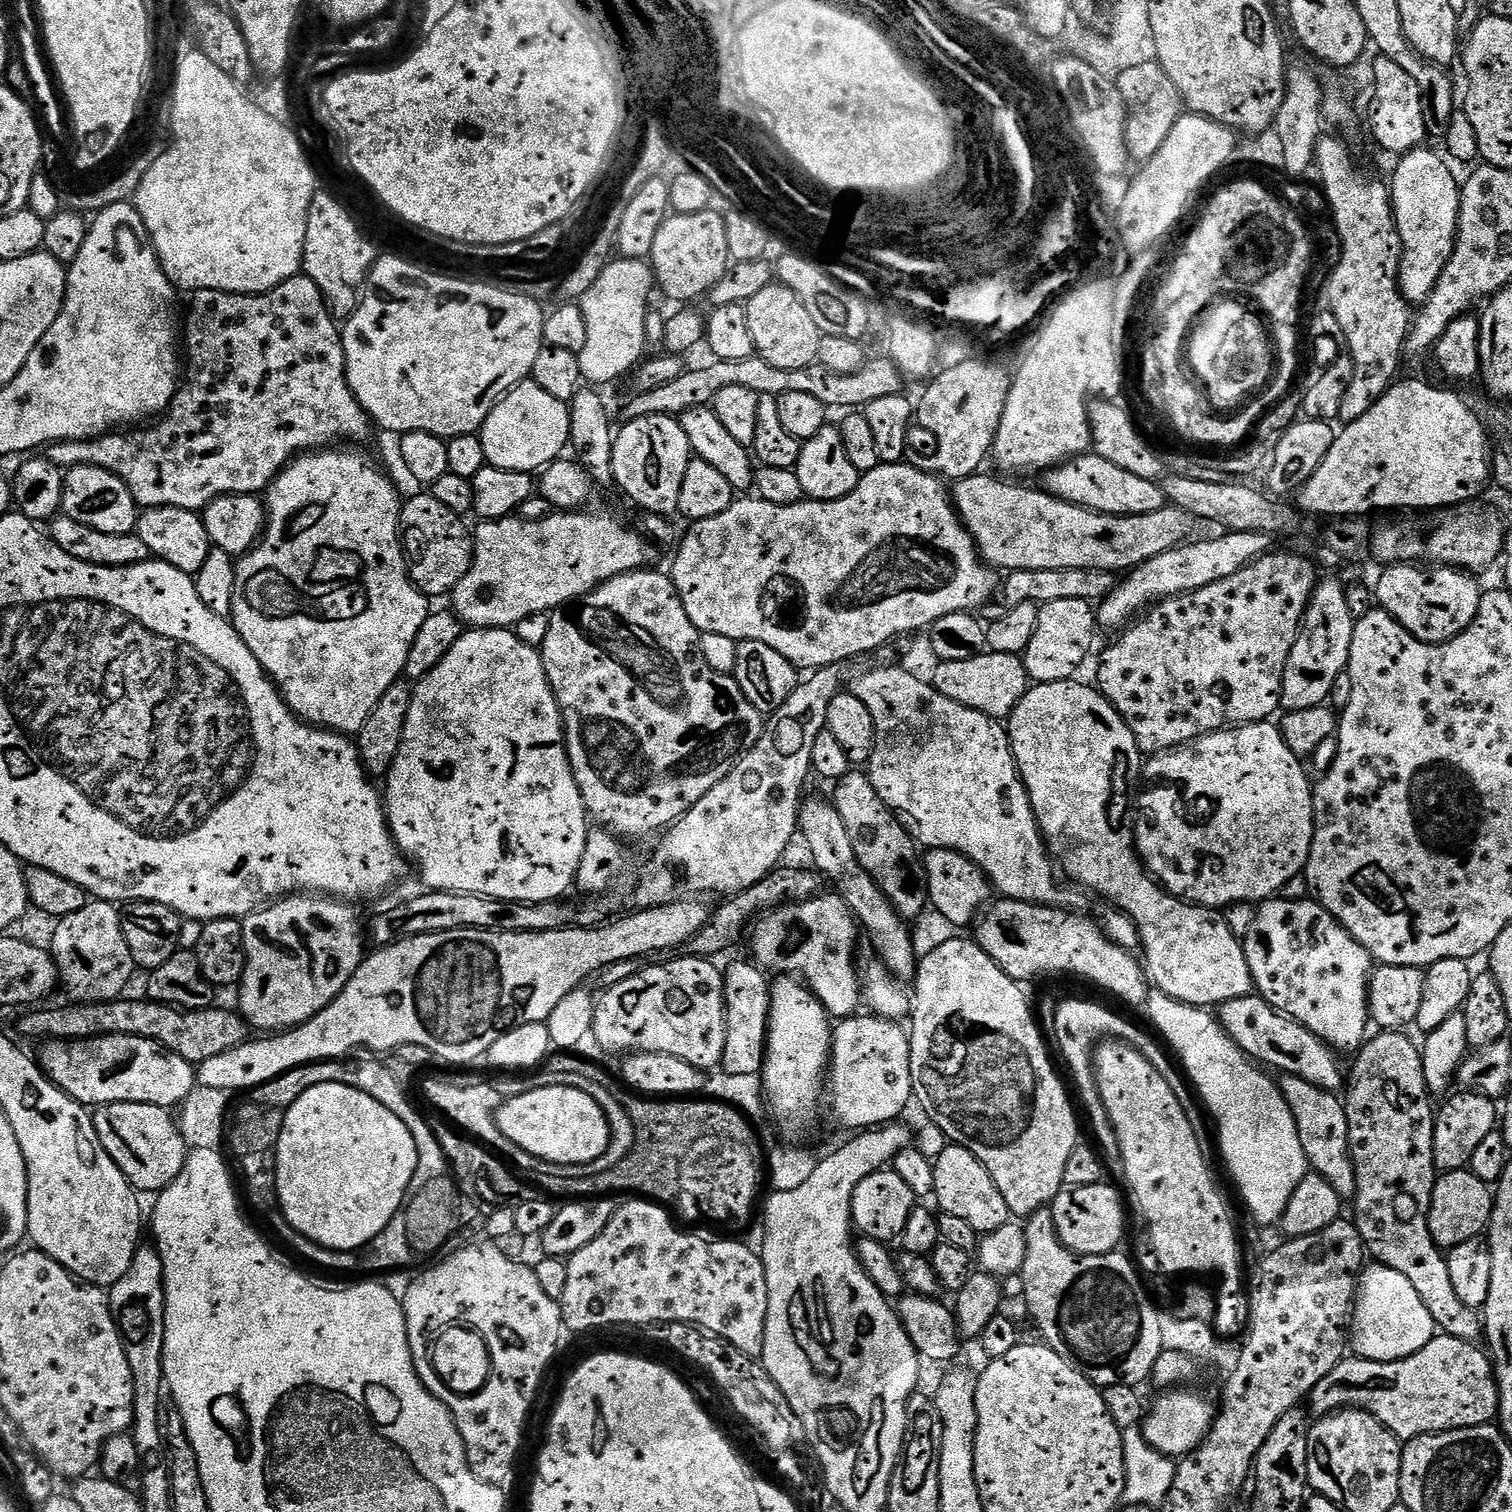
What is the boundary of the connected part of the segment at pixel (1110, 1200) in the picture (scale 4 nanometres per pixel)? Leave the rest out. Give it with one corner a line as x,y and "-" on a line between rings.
1108,1182
1091,1184
1085,1188
1065,1186
1050,1205
1052,1221
1060,1234
1060,1240
1068,1248
1089,1249
1110,1252
1121,1247
1120,1239
1124,1236
1124,1204
1120,1196
1108,1185

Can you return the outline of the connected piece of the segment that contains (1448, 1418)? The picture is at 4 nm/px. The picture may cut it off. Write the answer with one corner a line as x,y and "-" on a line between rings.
1436,1334
1417,1353
1396,1361
1368,1361
1345,1358
1314,1386
1310,1397
1310,1412
1313,1417
1331,1416
1347,1407
1359,1408
1382,1422
1394,1433
1396,1439
1405,1442
1418,1435
1434,1432
1449,1432
1459,1428
1473,1428
1493,1423
1500,1410
1500,1391
1496,1388
1496,1374
1492,1371
1489,1353
1471,1340

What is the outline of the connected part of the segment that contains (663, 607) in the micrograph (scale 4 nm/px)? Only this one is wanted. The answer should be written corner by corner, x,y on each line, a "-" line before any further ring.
656,570
624,572
621,576
610,578
599,584
593,592
579,600
557,608
548,616
549,630
546,633
542,655
544,669
556,695
560,713
564,715
564,734
568,746
568,757
572,770
576,773
576,781
584,799
584,807
593,821
601,820
605,829
611,830
617,837
648,836
651,832
659,833
676,823
684,816
718,782
722,782
734,770
734,766
747,752
756,748
760,736
764,733
765,717
742,694
735,675
718,673
710,668
700,649
700,633
690,622
690,614
686,614
686,606
682,606
682,598
676,589
671,575

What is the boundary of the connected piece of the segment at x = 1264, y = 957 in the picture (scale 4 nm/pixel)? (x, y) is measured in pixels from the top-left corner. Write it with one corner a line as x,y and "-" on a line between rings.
1284,898
1265,900
1256,908
1256,921
1242,940
1255,991
1270,1007
1306,1026
1306,1030
1310,1030
1337,1053
1355,1053
1364,1047
1369,1035
1368,981
1371,980
1374,971
1373,958
1325,910
1323,904
1312,898
1280,899

